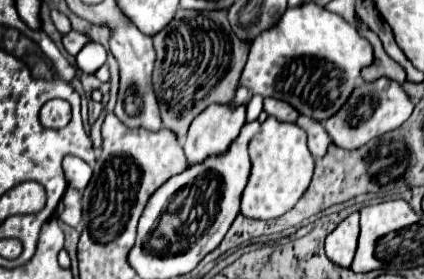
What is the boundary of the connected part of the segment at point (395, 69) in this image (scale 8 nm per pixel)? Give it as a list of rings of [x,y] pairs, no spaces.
[[[361,29],[361,35],[365,35],[369,39],[369,43],[373,45],[373,51],[375,51],[375,63],[371,63],[369,67],[365,67],[365,71],[361,73],[361,77],[365,81],[375,81],[377,77],[389,77],[391,81],[397,81],[399,85],[405,83],[405,71],[399,63],[395,63],[383,49],[379,37],[369,31],[369,29]]]

